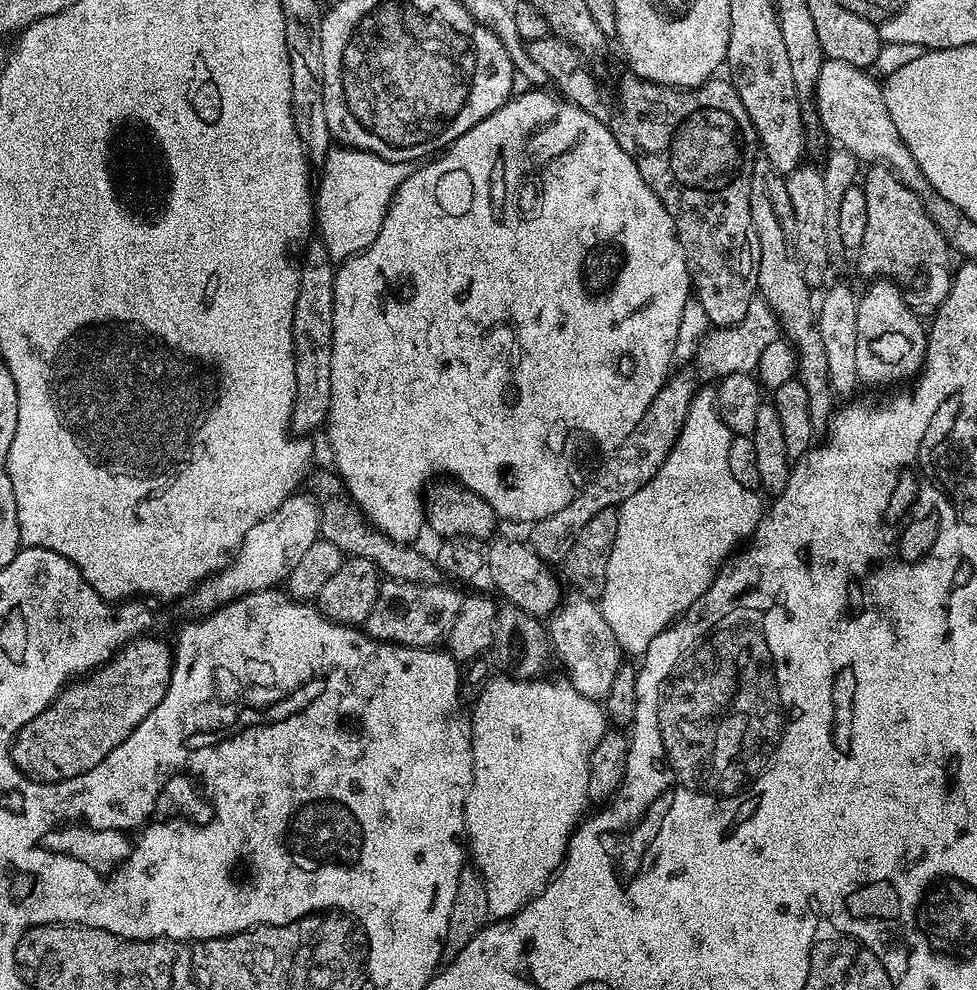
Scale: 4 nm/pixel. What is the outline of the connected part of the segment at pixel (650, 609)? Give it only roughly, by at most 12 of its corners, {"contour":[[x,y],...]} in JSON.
{"contour":[[697,391],[619,505],[604,596],[641,649],[706,594],[766,511]]}

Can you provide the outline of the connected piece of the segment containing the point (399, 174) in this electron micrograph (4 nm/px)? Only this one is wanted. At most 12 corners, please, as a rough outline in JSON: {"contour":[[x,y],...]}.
{"contour":[[331,147],[314,220],[332,262],[372,244],[414,168]]}

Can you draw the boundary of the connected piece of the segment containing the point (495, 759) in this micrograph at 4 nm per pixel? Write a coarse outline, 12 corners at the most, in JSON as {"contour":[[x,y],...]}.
{"contour":[[489,679],[464,803],[488,915],[521,912],[590,804],[597,701]]}

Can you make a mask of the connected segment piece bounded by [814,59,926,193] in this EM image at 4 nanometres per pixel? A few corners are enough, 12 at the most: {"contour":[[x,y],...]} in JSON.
{"contour":[[825,59],[814,97],[824,135],[862,162],[926,181],[881,85]]}

